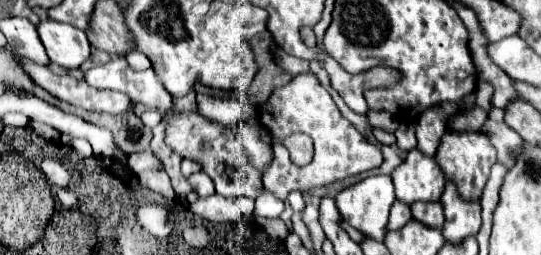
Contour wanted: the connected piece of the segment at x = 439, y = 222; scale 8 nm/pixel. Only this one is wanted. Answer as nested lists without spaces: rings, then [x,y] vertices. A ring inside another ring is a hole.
[[[415,202],[411,206],[411,216],[413,220],[419,220],[421,224],[429,226],[429,228],[441,228],[443,226],[443,206],[441,202],[429,202],[429,204],[423,204],[423,202]]]

